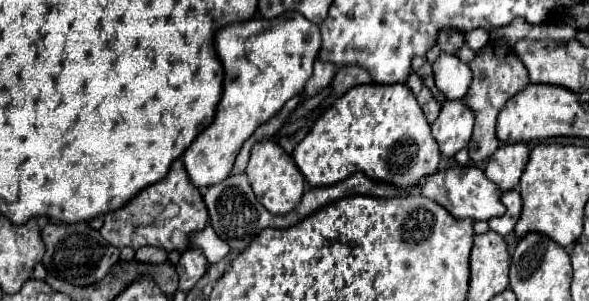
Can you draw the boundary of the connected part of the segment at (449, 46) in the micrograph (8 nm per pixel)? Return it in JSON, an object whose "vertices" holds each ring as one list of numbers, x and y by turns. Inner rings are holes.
{"vertices":[[441,31,437,45,439,45,441,51,451,53,451,55,457,55,459,49,465,45,465,39,463,39,463,35,457,33,457,31]]}

